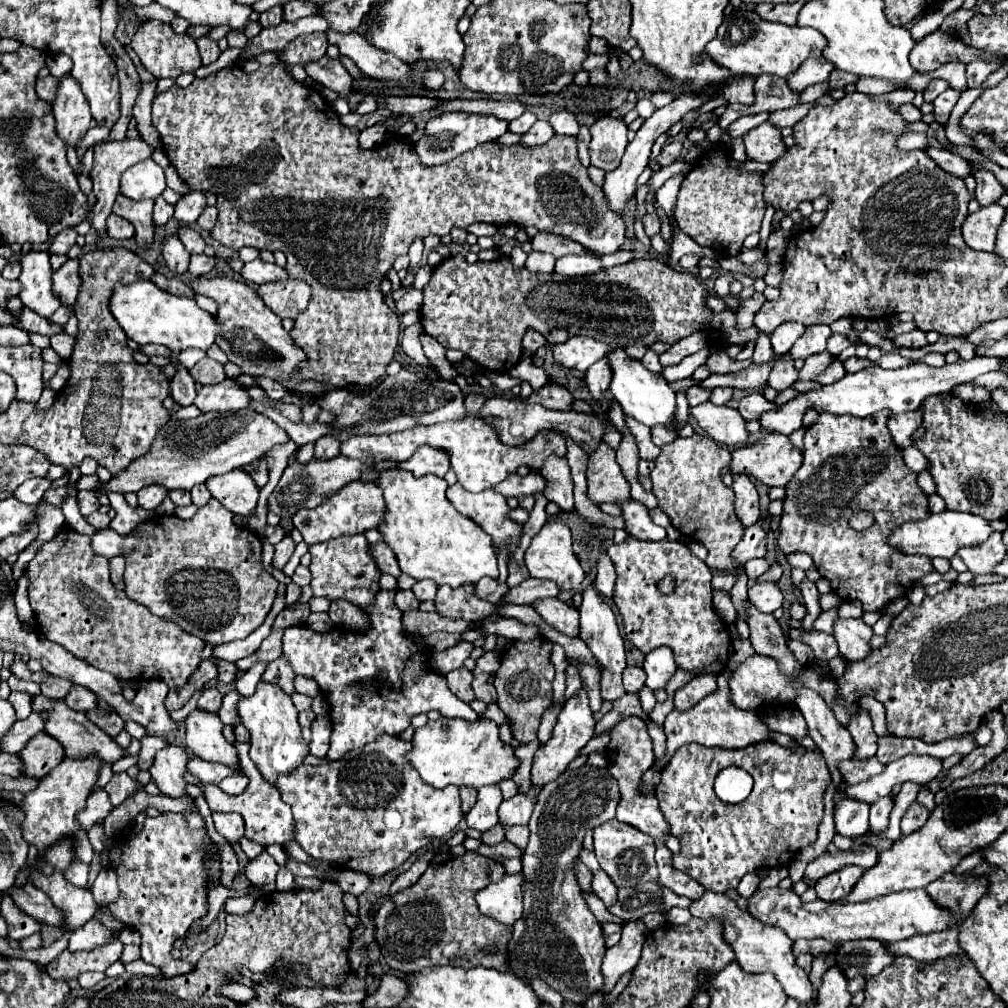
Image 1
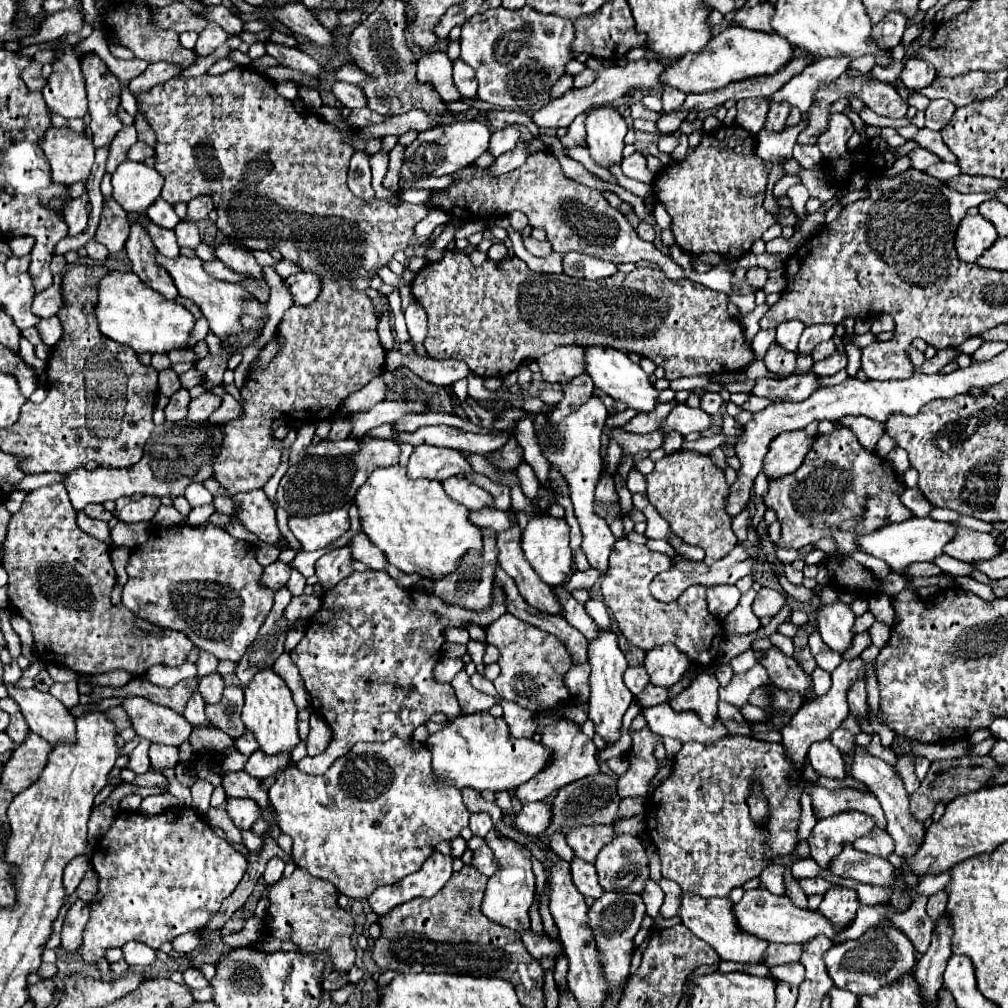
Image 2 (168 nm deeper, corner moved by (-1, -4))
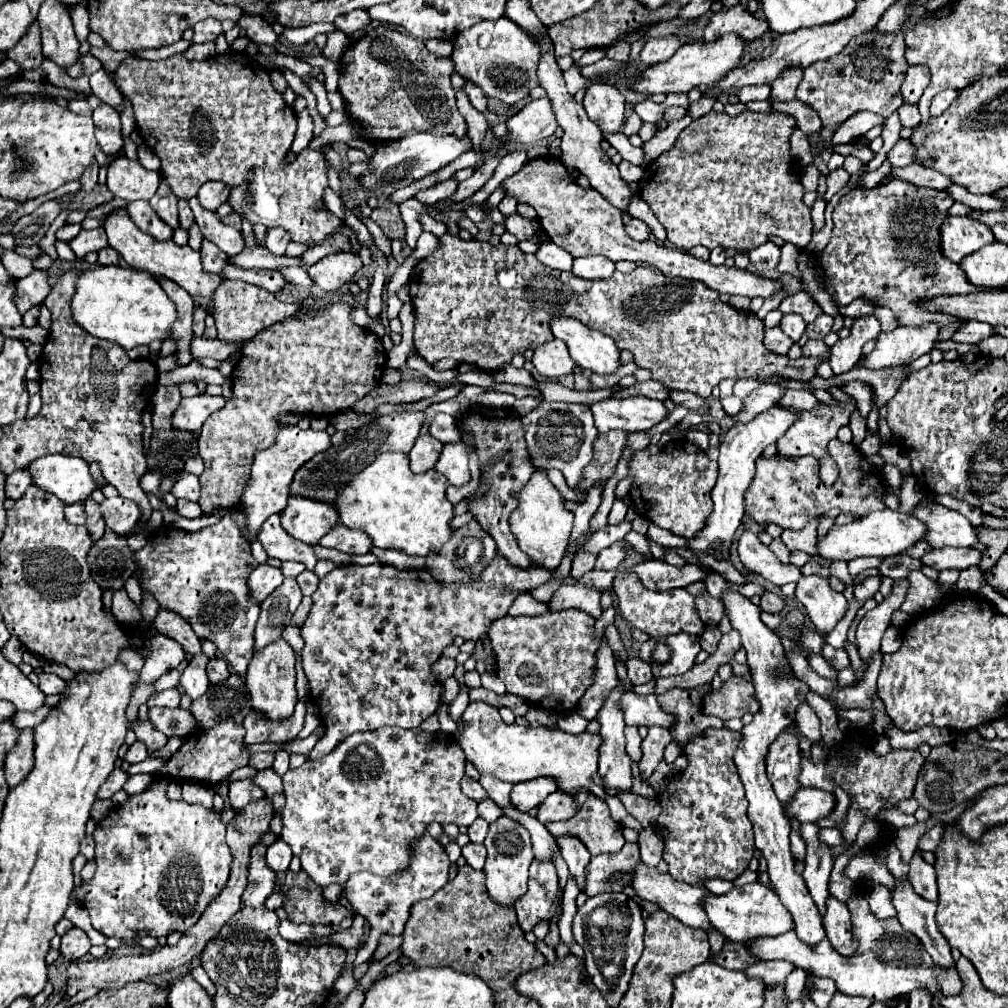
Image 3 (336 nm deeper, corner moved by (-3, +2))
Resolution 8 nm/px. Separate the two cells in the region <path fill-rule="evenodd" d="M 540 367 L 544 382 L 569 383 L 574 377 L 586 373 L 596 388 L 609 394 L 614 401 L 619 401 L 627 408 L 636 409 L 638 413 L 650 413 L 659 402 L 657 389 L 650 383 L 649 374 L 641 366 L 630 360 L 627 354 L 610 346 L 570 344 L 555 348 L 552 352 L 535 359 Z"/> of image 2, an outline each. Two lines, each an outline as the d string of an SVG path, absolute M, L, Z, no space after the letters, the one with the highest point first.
M570 344L555 348L552 352L535 359L544 382L569 383L574 377L585 373L583 345Z
M583 345L585 351L585 373L590 376L596 388L609 394L614 401L619 401L627 408L636 409L638 413L650 413L659 402L657 389L650 383L649 374L641 366L630 360L627 354L610 346Z

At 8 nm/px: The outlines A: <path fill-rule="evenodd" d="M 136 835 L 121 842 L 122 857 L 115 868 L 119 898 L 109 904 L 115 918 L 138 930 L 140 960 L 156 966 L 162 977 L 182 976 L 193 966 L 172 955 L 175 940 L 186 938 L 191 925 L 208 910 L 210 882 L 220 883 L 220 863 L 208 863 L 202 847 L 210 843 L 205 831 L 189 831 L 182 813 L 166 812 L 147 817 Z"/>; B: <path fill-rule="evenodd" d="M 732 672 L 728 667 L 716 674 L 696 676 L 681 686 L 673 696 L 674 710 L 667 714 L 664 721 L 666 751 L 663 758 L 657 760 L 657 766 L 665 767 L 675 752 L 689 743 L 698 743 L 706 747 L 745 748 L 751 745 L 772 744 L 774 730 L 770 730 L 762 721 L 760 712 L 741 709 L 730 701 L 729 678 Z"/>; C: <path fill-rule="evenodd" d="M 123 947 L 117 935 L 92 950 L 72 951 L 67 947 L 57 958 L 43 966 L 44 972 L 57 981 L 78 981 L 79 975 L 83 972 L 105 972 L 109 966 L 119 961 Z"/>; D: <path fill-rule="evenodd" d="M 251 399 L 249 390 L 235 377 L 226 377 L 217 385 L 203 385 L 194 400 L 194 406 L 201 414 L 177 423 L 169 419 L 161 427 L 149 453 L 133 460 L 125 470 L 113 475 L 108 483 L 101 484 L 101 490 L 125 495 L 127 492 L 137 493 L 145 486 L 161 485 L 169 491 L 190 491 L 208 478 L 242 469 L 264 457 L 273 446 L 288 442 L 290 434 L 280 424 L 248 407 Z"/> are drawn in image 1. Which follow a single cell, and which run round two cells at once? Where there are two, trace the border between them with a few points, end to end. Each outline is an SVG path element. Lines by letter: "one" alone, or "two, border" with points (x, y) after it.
A: one
B: two, border (716, 675), (715, 681), (717, 686), (713, 691), (705, 695), (690, 709), (674, 709)
C: one
D: two, border (247, 407), (226, 411), (211, 410), (201, 413)

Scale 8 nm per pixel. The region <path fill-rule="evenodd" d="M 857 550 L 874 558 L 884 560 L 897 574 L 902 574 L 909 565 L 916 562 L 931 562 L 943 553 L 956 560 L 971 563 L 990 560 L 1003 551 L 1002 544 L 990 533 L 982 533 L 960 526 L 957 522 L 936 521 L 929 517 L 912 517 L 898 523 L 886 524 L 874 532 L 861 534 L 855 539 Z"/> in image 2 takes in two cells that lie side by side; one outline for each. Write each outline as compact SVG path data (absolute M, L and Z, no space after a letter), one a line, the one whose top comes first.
M912 517L898 523L886 524L874 532L861 534L855 539L857 550L874 558L884 560L897 574L902 574L909 565L916 562L931 562L943 554L946 544L957 534L950 522L936 521L929 517Z
M952 522L957 534L953 541L946 544L943 553L956 560L971 563L981 560L990 560L997 557L1003 551L1002 544L996 543L996 539L990 533L982 533L960 526Z

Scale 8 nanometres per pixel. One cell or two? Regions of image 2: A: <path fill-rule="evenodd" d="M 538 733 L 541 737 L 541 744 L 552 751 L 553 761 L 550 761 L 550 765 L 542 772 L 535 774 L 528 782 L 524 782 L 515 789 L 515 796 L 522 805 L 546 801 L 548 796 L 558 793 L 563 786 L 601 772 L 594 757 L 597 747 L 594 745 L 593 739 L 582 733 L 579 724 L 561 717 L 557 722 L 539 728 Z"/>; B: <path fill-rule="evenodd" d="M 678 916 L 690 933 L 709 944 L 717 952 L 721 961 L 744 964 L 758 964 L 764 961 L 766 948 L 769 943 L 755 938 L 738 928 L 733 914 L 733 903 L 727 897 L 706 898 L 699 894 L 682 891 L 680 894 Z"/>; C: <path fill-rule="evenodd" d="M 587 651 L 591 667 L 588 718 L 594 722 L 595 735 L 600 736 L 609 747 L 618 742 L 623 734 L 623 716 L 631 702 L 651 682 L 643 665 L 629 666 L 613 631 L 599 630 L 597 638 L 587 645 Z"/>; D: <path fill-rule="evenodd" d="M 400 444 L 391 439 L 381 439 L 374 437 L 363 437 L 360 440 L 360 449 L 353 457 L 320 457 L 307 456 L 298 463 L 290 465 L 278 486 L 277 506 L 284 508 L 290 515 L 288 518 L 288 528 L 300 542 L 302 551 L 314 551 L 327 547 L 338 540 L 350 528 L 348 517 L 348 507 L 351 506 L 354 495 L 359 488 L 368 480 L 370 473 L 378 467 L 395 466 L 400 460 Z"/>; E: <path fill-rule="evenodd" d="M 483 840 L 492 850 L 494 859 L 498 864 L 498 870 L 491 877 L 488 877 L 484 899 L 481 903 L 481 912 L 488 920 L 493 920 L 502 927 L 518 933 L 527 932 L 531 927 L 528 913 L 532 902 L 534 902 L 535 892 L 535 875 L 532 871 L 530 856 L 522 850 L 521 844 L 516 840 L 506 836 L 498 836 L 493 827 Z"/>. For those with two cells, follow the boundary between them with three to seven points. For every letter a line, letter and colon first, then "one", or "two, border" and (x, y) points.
A: one
B: one
C: two, border (629, 667), (623, 672), (622, 680), (634, 697)
D: two, border (347, 507), (337, 507), (318, 514), (290, 516)
E: one

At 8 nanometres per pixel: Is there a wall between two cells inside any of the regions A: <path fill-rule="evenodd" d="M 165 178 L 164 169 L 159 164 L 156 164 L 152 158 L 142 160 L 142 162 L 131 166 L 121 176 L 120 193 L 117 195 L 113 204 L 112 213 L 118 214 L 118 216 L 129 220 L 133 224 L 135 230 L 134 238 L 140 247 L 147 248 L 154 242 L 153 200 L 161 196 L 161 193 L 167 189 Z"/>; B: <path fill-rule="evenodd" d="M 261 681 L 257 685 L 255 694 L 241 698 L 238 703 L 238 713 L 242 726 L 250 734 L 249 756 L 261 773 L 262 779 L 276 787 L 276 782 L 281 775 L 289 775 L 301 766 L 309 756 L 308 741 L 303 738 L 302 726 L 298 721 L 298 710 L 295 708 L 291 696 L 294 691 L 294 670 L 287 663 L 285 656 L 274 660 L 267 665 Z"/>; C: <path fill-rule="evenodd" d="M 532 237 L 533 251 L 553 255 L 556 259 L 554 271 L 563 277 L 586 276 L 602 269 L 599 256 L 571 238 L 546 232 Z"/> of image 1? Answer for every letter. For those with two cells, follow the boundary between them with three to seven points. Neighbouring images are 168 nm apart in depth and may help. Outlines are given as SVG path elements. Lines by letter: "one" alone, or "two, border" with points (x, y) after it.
A: two, border (120, 193), (131, 200), (142, 200), (144, 198), (152, 200)
B: two, border (261, 681), (274, 683), (289, 695)
C: two, border (593, 255), (588, 253), (569, 254), (556, 259)

